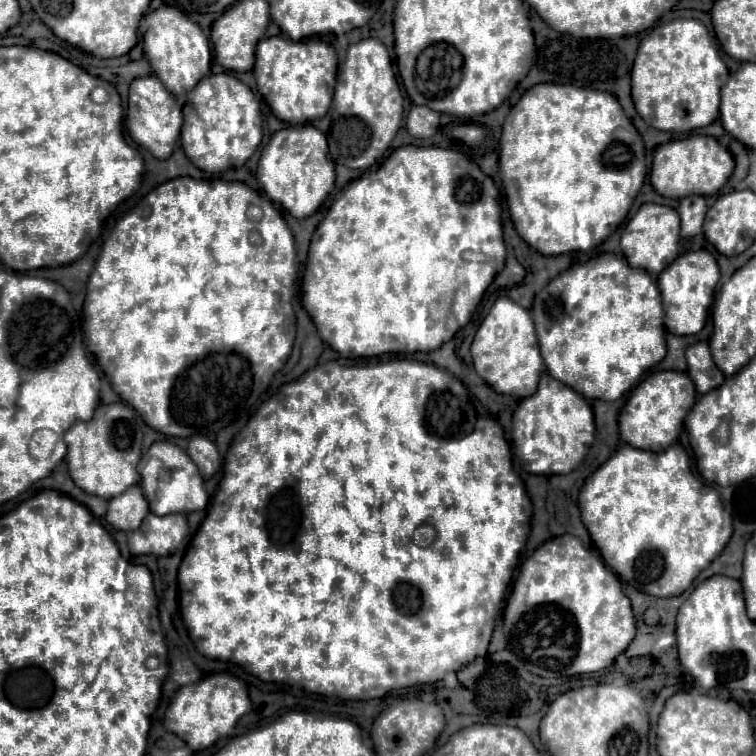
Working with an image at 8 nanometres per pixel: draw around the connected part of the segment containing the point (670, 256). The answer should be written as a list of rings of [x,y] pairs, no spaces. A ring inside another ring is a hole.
[[[643,203],[623,229],[621,249],[631,267],[641,267],[651,275],[661,273],[679,255],[679,215],[677,211],[667,205]]]

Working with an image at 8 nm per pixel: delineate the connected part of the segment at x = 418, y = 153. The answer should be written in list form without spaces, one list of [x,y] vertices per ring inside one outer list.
[[[435,145],[399,147],[379,165],[377,171],[363,174],[359,179],[349,181],[341,197],[331,205],[323,223],[313,233],[305,275],[303,275],[303,285],[301,285],[303,307],[309,311],[321,339],[343,357],[375,357],[383,353],[433,351],[433,349],[439,349],[443,343],[447,343],[461,327],[465,327],[471,321],[471,315],[477,309],[483,293],[491,285],[493,277],[505,265],[505,243],[503,243],[501,209],[497,203],[497,195],[499,191],[493,179],[487,177],[473,161],[469,161],[459,151],[441,149]]]

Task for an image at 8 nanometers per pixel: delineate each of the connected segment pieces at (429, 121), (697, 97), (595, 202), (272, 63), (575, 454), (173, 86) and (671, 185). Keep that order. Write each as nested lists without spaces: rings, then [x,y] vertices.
[[[413,105],[409,115],[407,115],[407,131],[413,135],[413,137],[419,137],[419,139],[425,139],[425,137],[431,137],[435,135],[439,127],[439,113],[429,109],[429,107],[417,107]]]
[[[675,19],[655,27],[641,41],[631,69],[633,101],[647,125],[661,131],[689,133],[719,117],[719,91],[727,77],[729,71],[707,27],[697,19]]]
[[[539,83],[519,99],[503,123],[499,167],[511,221],[519,237],[543,255],[561,255],[597,247],[625,222],[645,179],[645,147],[639,131],[611,93]]]
[[[265,37],[257,43],[255,59],[257,89],[277,119],[299,125],[321,119],[329,111],[338,69],[337,53],[329,43],[316,37],[300,41]]]
[[[543,373],[537,393],[533,393],[531,397],[525,397],[513,413],[511,451],[514,472],[523,480],[524,485],[530,473],[543,476],[571,473],[581,463],[581,459],[585,457],[593,439],[595,439],[594,414],[591,405],[587,403],[587,399],[583,399],[579,393],[575,393],[571,387],[567,387],[559,379],[553,379],[547,373]]]
[[[163,5],[149,15],[145,15],[145,25],[147,31],[143,33],[143,51],[145,59],[151,63],[155,75],[173,91],[173,95],[181,95],[191,91],[199,79],[211,69],[211,51],[209,51],[209,41],[203,35],[201,27],[181,13],[175,7]]]
[[[693,135],[687,139],[659,145],[653,157],[649,179],[655,191],[673,199],[681,199],[689,195],[715,195],[731,177],[733,167],[735,163],[733,163],[731,153],[715,137]]]

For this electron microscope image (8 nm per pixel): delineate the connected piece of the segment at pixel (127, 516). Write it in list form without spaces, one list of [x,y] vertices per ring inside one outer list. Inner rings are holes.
[[[133,485],[125,493],[117,495],[117,499],[109,501],[109,511],[105,515],[105,521],[117,531],[133,531],[141,525],[147,513],[149,513],[149,503],[143,497],[141,487]]]

